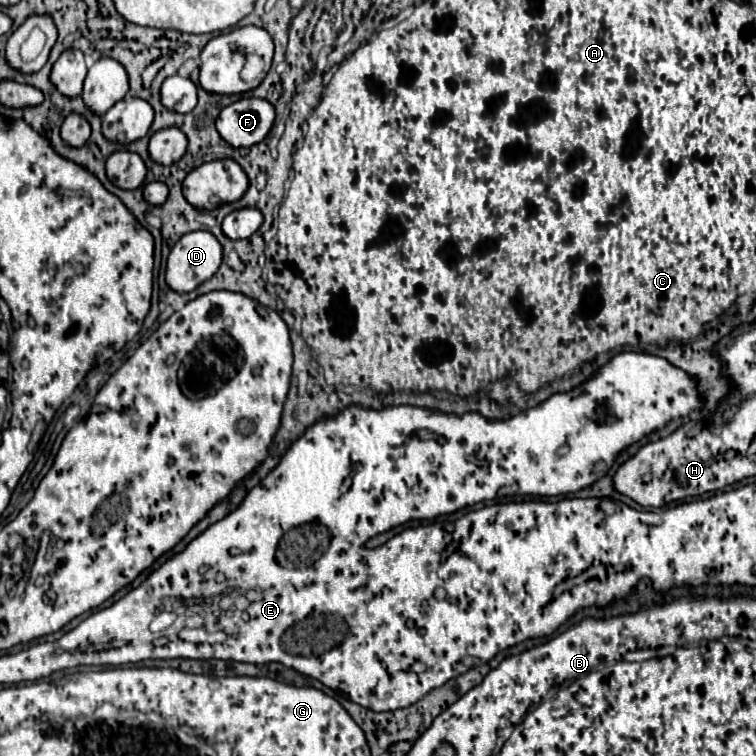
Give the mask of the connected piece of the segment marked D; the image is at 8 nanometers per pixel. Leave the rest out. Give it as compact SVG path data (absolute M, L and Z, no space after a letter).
M192 231L186 233L176 241L168 255L168 265L166 265L166 283L178 291L178 293L188 293L194 291L200 283L208 281L220 267L222 263L222 245L210 231Z

